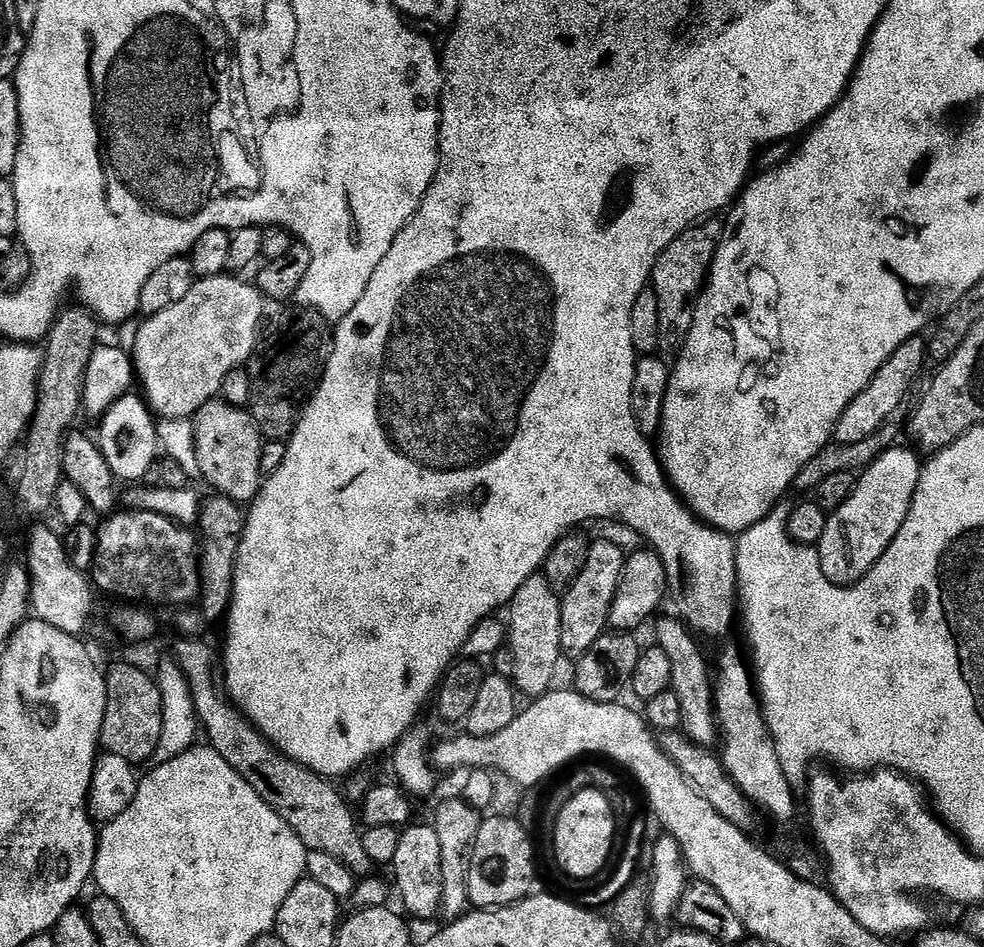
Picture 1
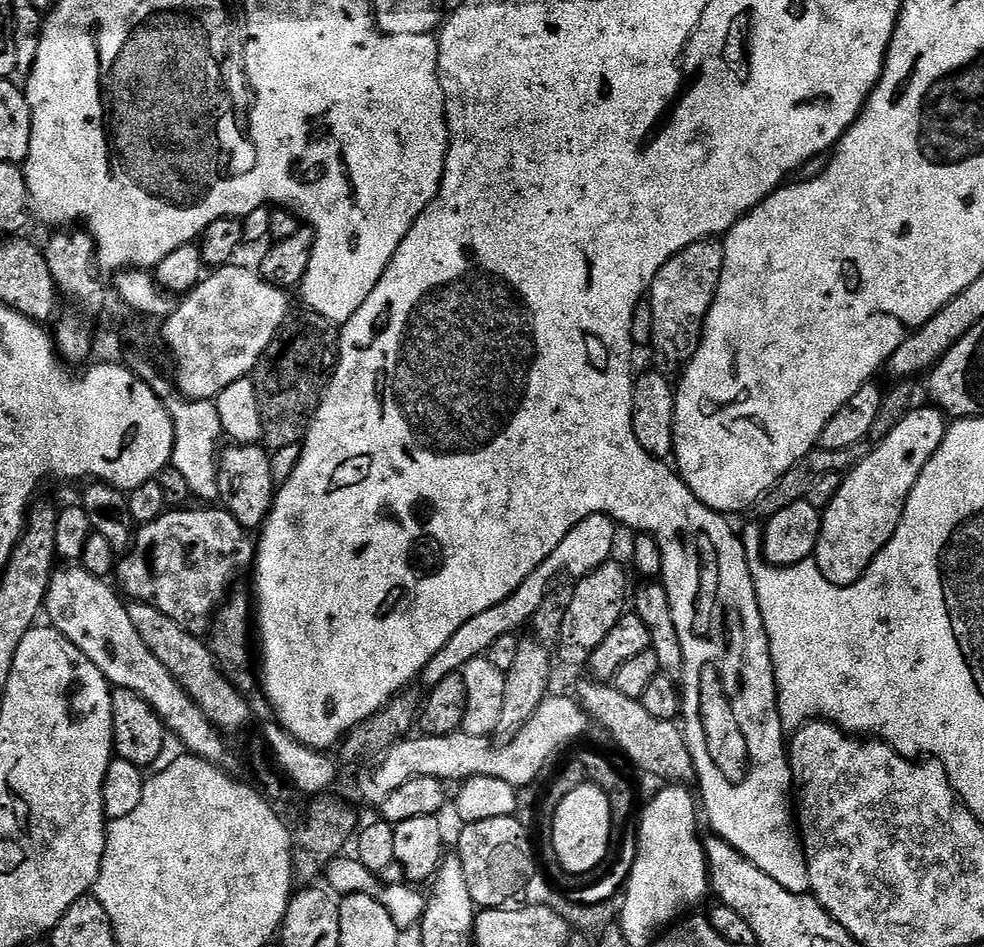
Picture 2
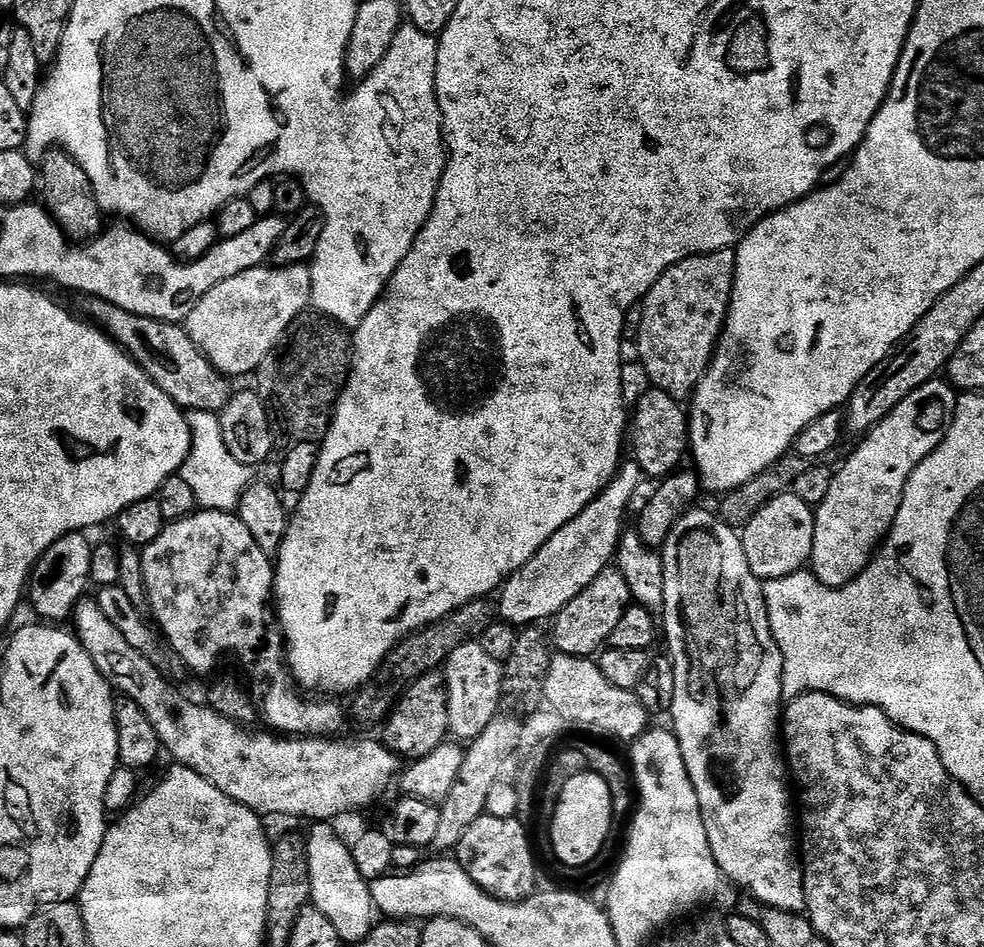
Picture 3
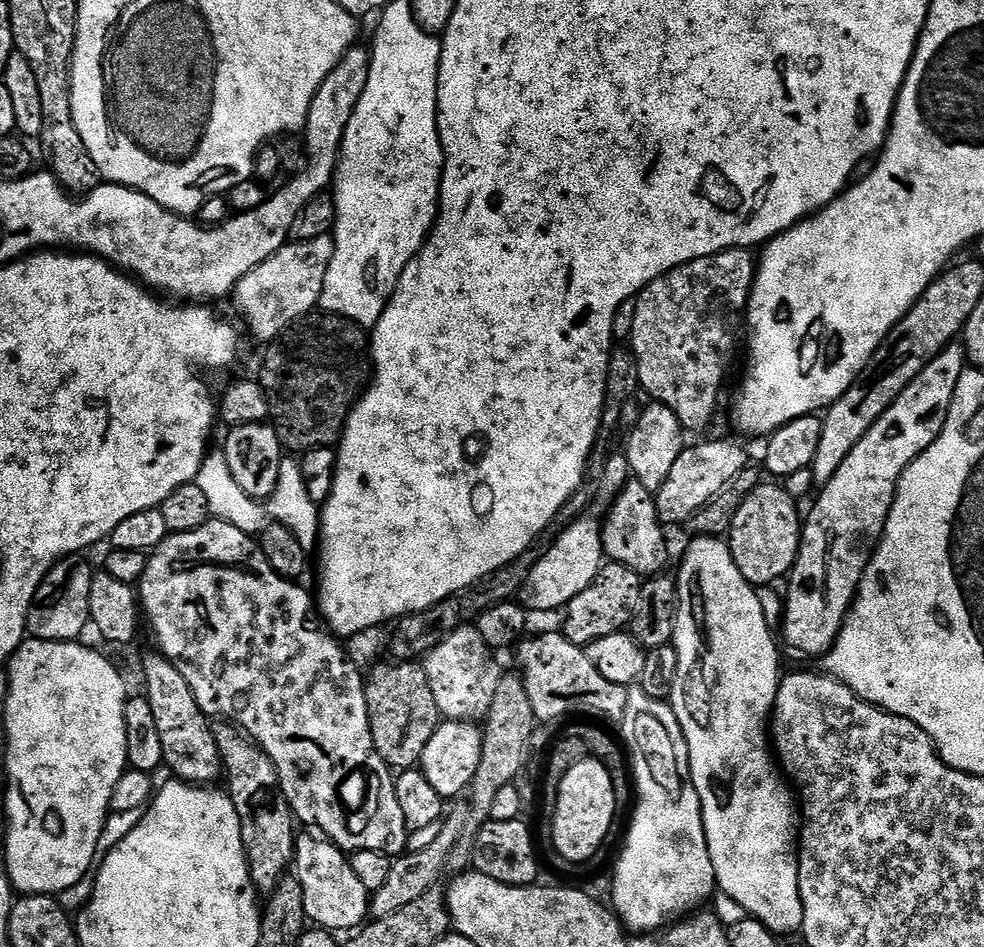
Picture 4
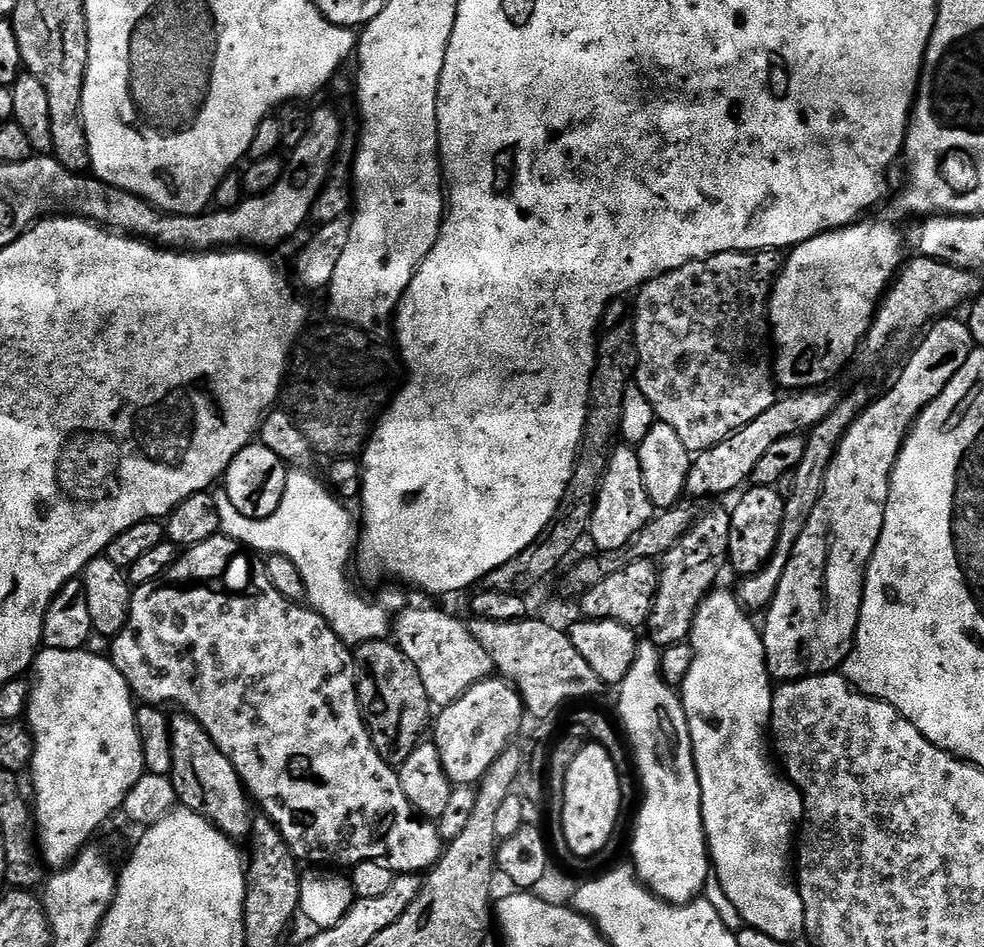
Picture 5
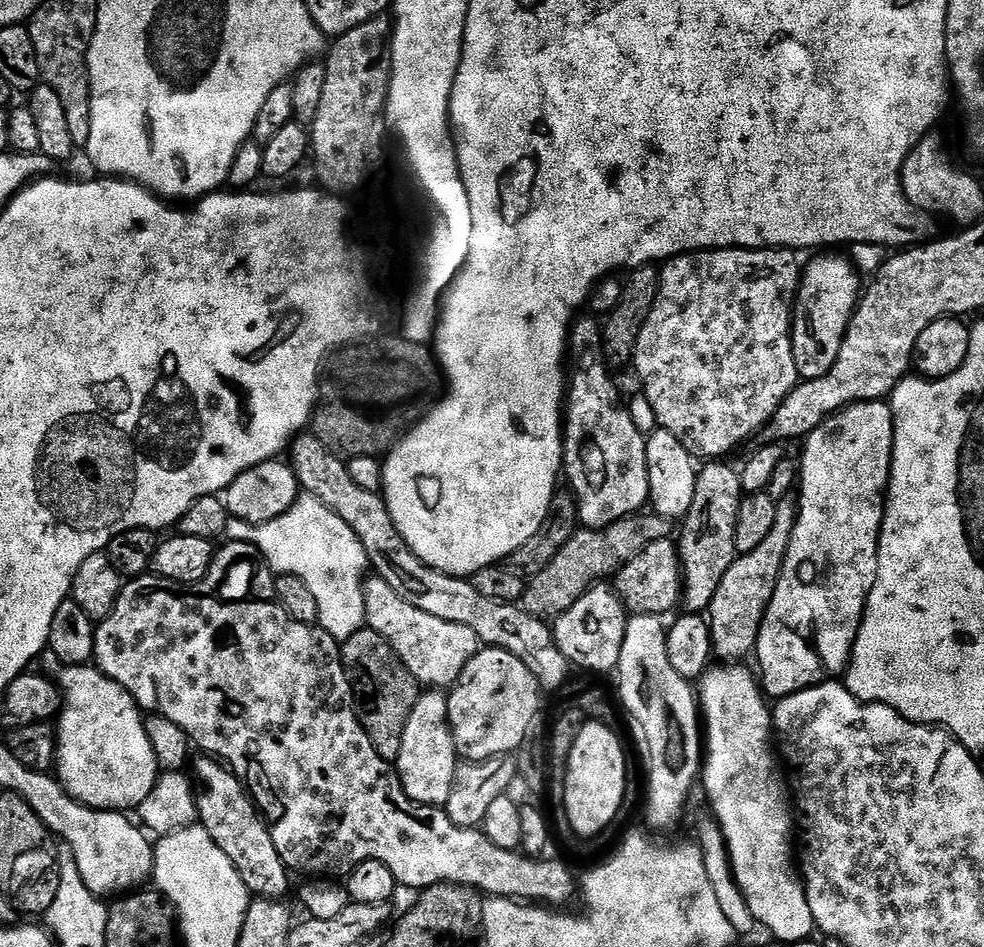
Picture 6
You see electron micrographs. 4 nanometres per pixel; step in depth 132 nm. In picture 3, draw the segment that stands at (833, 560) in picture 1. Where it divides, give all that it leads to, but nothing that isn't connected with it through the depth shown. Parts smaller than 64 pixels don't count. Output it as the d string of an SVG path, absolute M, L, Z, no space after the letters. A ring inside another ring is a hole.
M937 378L926 382L902 402L898 402L898 406L894 406L892 413L882 418L882 422L868 429L861 439L865 440L849 454L848 461L840 469L835 469L826 498L822 498L822 502L814 508L816 525L810 571L818 578L818 582L827 588L841 588L851 580L858 579L867 570L874 553L894 526L894 518L898 518L910 474L914 474L916 467L946 438L954 422L957 399L957 389L947 379Z

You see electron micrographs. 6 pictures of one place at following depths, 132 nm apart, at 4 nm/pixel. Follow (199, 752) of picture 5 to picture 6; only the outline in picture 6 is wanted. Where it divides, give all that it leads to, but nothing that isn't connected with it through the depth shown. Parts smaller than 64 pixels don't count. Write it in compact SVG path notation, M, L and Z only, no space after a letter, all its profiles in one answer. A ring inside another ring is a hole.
M207 754L195 757L190 776L196 789L199 827L207 830L218 850L222 850L222 854L234 862L234 870L238 870L242 882L253 897L283 901L288 892L290 873L274 846L272 829L256 807L255 800L249 796L244 783L232 775L231 768Z

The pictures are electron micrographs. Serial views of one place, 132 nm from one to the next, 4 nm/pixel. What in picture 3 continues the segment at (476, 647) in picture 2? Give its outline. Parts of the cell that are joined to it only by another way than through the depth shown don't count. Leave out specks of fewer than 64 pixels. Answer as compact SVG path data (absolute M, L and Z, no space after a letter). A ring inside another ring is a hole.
M617 478L600 491L598 498L594 498L594 502L590 502L590 506L586 506L586 510L582 510L578 518L566 522L566 526L562 526L558 534L550 537L538 550L538 554L534 554L534 558L526 562L526 566L519 568L504 581L498 592L499 619L505 624L517 626L539 625L544 622L542 620L551 621L555 618L564 609L566 602L574 602L574 598L578 598L578 594L582 594L582 590L586 590L586 586L590 586L590 582L594 582L594 578L598 578L598 574L602 574L602 570L613 563L620 538L626 531L624 515L628 512L628 503L635 492L634 481Z

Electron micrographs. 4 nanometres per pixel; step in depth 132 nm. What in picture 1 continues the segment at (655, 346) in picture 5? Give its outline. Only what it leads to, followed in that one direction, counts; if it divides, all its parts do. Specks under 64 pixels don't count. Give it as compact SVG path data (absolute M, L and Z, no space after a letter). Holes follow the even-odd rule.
M709 218L699 221L695 226L687 228L666 250L662 250L652 268L650 291L658 298L660 311L661 333L668 334L680 324L680 319L685 319L690 305L700 295L708 278L708 271L712 268L712 259L724 237L724 225L719 219Z

